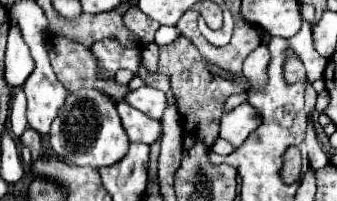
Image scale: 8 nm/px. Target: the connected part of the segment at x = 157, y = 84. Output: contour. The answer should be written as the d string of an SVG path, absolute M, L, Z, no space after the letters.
M139 64L139 78L147 84L147 86L151 86L151 88L159 88L159 90L163 90L165 94L169 94L171 92L171 88L169 88L169 78L167 76L163 76L163 74L151 74L143 64Z

